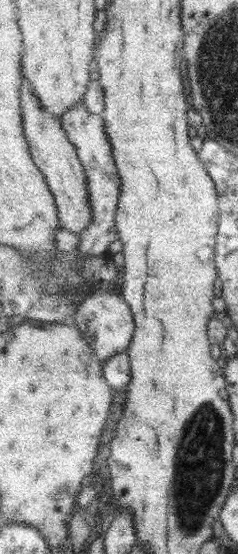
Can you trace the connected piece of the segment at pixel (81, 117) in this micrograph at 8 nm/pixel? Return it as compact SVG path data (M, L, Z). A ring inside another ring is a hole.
M85 103L76 105L70 112L64 114L62 127L67 132L69 139L77 148L78 156L86 171L88 179L88 193L93 208L93 221L88 228L80 234L79 252L91 256L109 255L110 244L119 238L117 229L117 208L122 196L121 174L118 172L117 162L113 155L113 144L109 133L106 131L103 116L89 112Z

